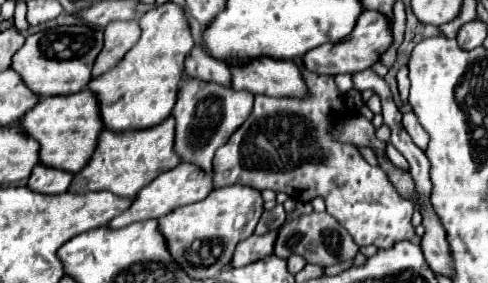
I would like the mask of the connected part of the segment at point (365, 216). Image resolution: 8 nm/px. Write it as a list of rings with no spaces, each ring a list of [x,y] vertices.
[[[302,57],[294,63],[298,63],[298,69],[302,71],[310,95],[306,95],[306,99],[270,99],[266,95],[254,95],[254,109],[246,123],[242,123],[242,127],[234,131],[228,143],[216,151],[214,187],[240,183],[258,191],[272,189],[278,193],[286,193],[288,197],[302,203],[322,197],[326,203],[326,211],[354,237],[358,245],[392,247],[396,241],[412,241],[416,237],[410,221],[414,213],[414,203],[396,191],[396,187],[388,181],[386,171],[368,165],[354,145],[340,143],[332,137],[332,129],[354,113],[346,103],[346,95],[338,89],[332,75],[318,75],[308,71],[302,63]]]

